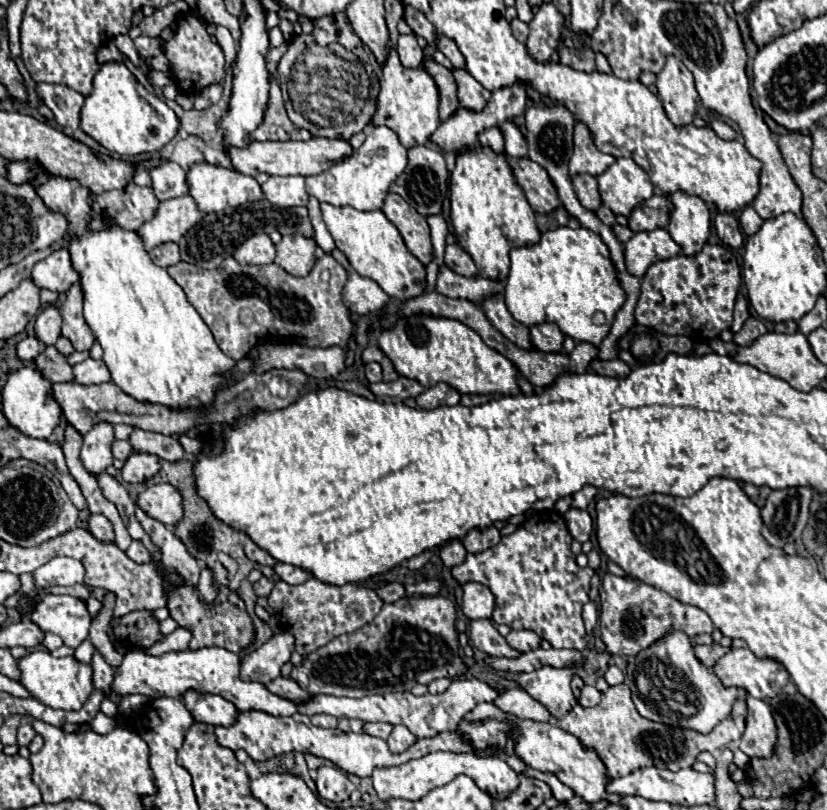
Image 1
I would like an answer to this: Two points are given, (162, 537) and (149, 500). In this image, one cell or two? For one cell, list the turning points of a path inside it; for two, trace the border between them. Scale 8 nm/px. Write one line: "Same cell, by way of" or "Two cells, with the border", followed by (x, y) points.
Two cells, with the border (136, 502), (140, 505), (140, 508), (146, 511), (148, 516), (160, 520), (169, 528), (174, 528)

